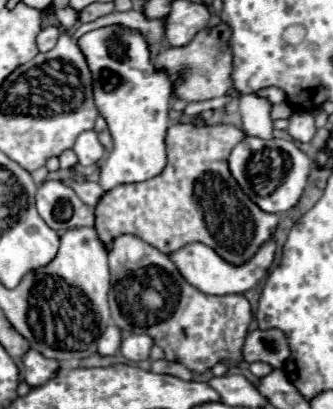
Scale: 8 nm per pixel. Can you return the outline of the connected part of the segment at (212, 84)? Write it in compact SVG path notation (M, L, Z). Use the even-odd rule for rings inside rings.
M220 23L216 27L202 29L188 45L182 47L168 47L166 51L158 53L154 59L154 69L166 71L174 85L172 109L184 111L184 107L192 101L208 101L214 97L222 97L230 87L230 71L232 71L232 53L230 53L230 29L228 25Z

